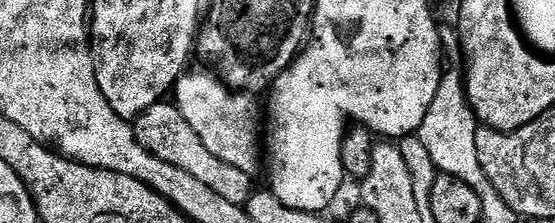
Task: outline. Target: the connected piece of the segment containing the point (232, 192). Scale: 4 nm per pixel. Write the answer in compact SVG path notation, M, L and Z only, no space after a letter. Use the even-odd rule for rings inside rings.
M172 101L156 102L154 106L147 108L147 112L132 119L131 125L139 144L147 148L151 156L159 156L159 160L167 160L167 164L175 164L175 168L183 168L183 172L197 177L202 184L207 184L207 188L223 196L223 200L229 201L230 204L244 206L249 197L255 193L255 185L253 186L252 182L254 179L209 152L194 128L187 124L187 120L183 118Z

